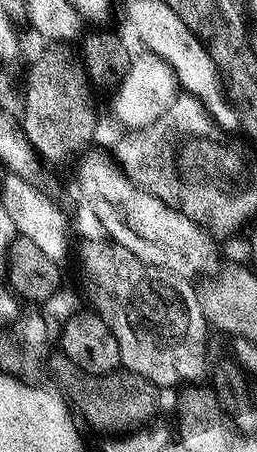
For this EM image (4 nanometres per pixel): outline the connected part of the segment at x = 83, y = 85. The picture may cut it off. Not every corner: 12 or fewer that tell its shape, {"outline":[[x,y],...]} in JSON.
{"outline":[[78,52],[37,59],[23,114],[46,164],[84,152],[97,127]]}

